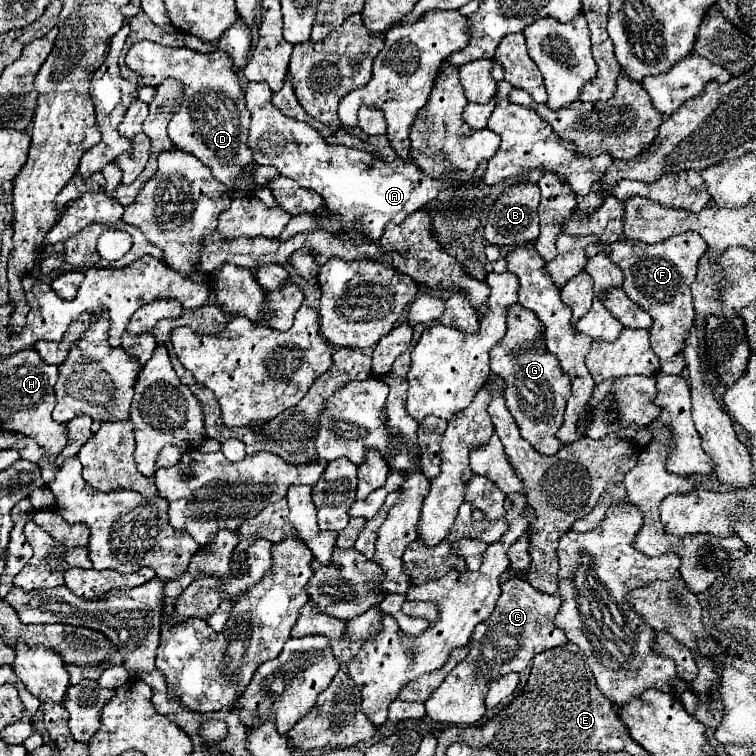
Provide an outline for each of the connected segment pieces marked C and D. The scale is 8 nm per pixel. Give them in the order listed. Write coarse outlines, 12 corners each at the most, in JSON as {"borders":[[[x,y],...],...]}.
{"borders":[[[502,583],[470,655],[428,697],[438,723],[474,725],[486,683],[564,645],[560,599]],[[138,41],[126,65],[144,87],[182,83],[172,143],[200,159],[232,195],[250,111],[224,51]]]}

